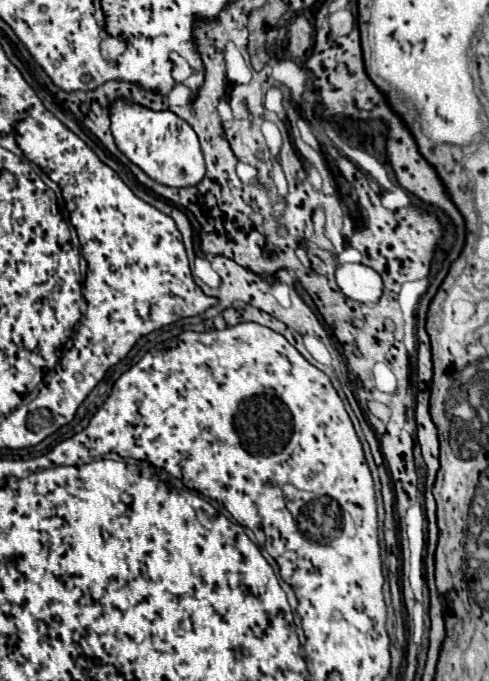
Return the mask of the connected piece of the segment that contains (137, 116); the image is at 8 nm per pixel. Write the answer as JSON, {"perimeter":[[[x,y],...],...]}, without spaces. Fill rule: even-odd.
{"perimeter":[[[118,99],[110,105],[110,131],[118,149],[148,177],[168,187],[192,187],[204,179],[206,167],[194,129],[172,111],[152,111]]]}

